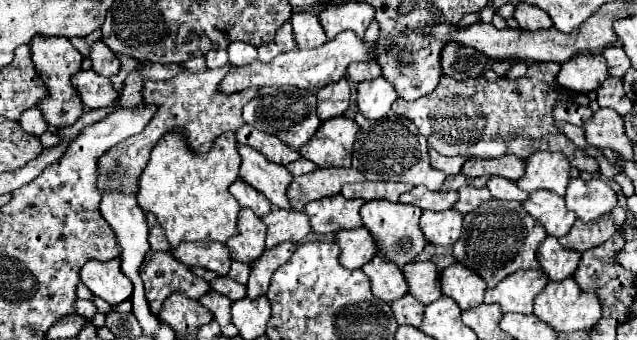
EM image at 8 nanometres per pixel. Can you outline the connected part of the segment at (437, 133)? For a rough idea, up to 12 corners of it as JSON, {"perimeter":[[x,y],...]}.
{"perimeter":[[559,65],[531,77],[455,81],[397,99],[441,155],[493,159],[561,151],[597,159],[555,127]]}

